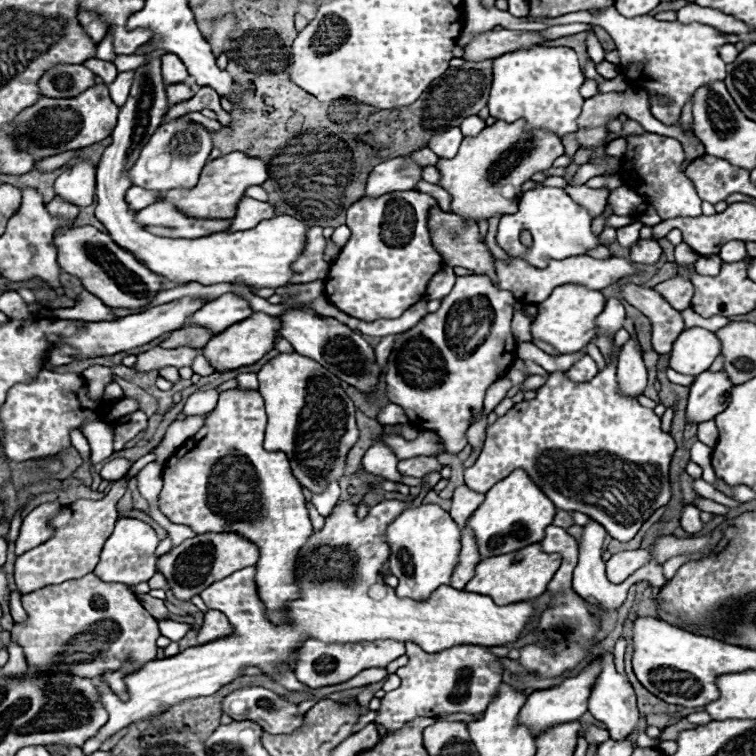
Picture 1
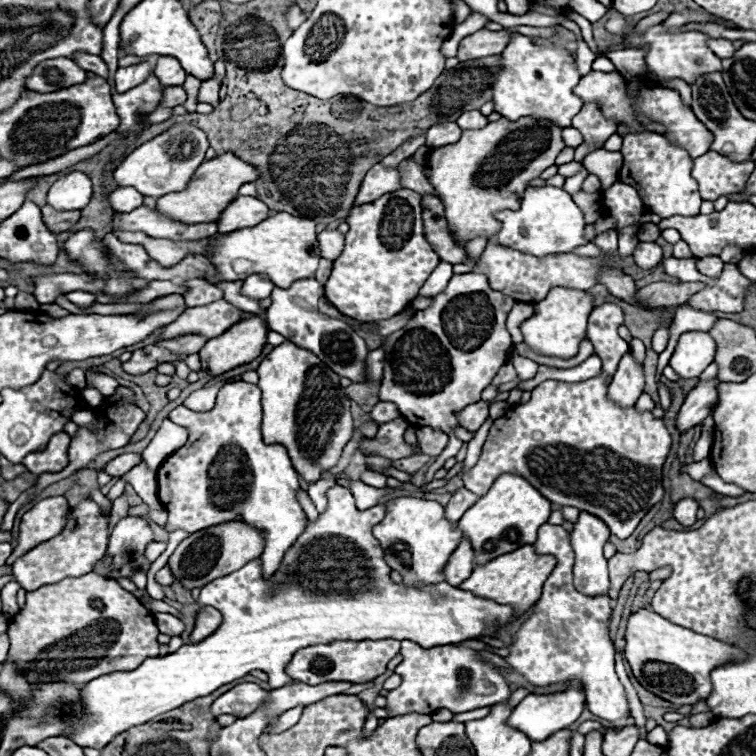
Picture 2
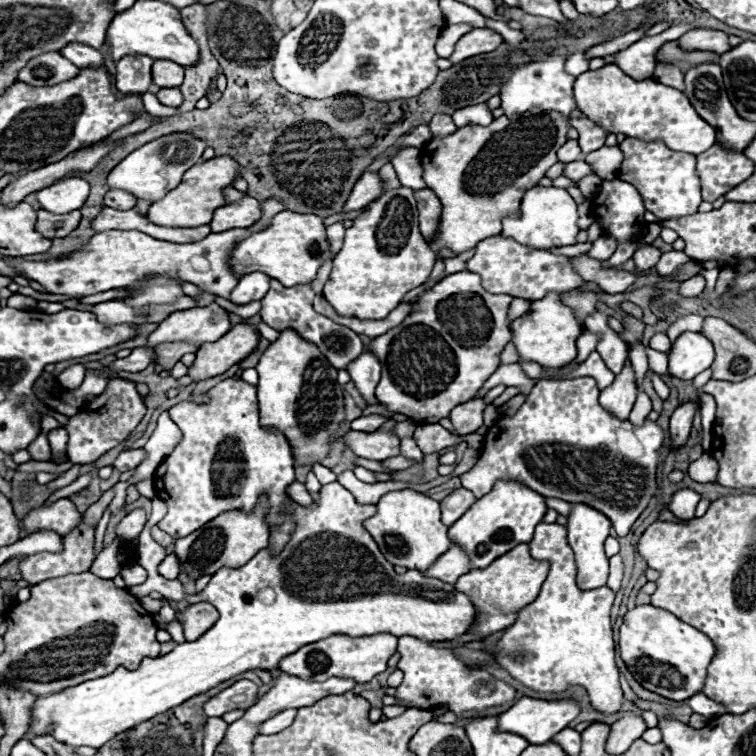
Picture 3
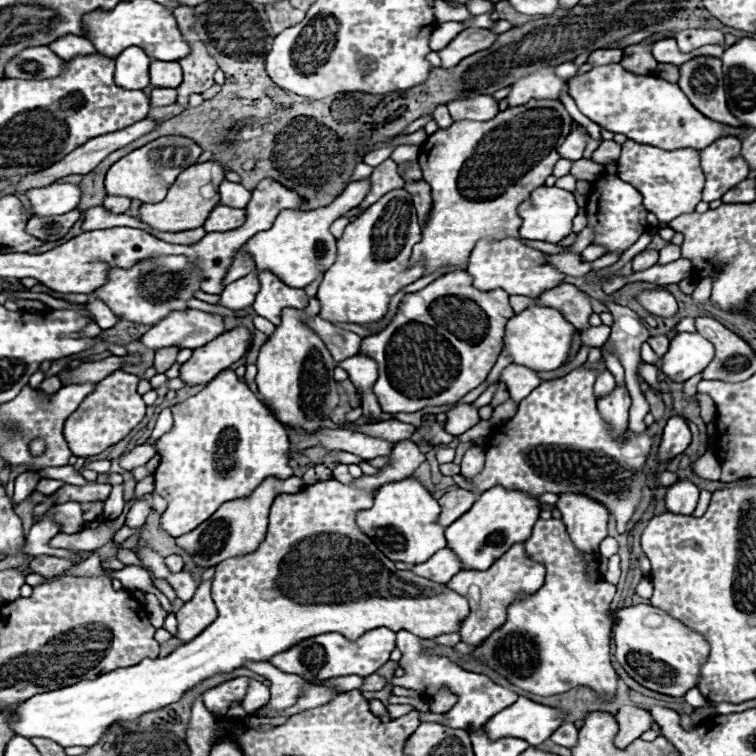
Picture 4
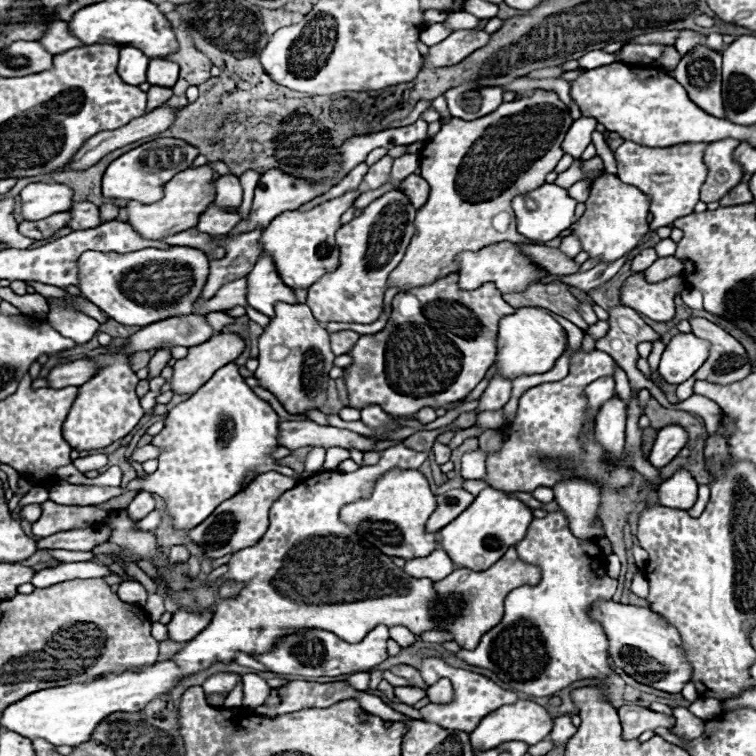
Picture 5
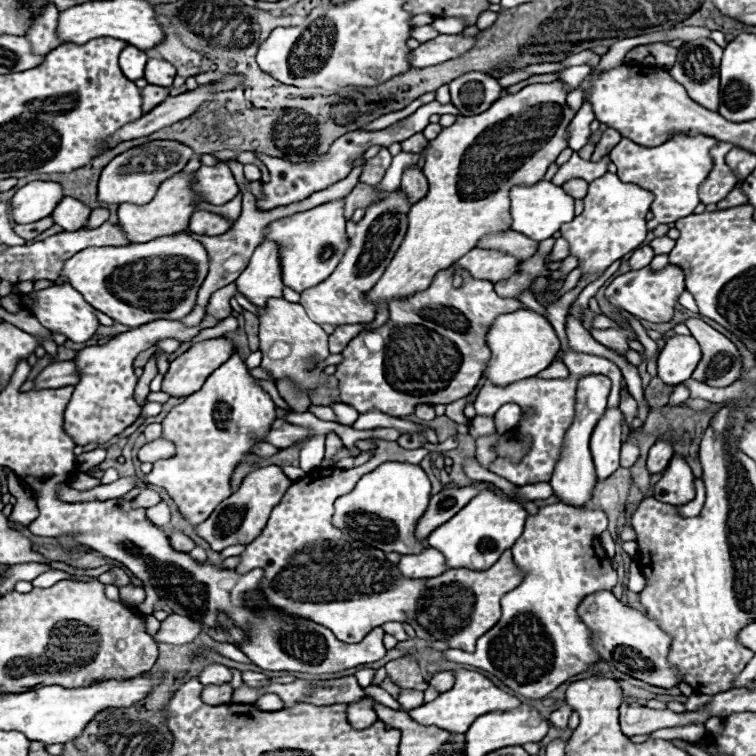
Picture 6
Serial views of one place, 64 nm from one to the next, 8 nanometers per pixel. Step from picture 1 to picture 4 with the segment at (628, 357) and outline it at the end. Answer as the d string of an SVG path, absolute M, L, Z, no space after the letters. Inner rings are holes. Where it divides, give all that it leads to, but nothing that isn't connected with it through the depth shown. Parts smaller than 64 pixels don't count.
M614 388L608 396L598 400L598 410L604 414L602 418L612 424L612 432L616 438L624 436L624 428L628 426L628 410L630 410L632 398L626 388Z

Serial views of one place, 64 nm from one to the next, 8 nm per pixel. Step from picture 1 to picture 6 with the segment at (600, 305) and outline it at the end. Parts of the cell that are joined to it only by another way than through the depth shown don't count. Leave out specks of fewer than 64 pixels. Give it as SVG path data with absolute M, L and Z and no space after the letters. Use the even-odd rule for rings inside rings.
M522 308L496 318L488 332L488 346L492 350L492 358L484 370L484 378L492 380L496 386L508 386L510 382L518 382L546 370L560 352L560 338L546 316Z

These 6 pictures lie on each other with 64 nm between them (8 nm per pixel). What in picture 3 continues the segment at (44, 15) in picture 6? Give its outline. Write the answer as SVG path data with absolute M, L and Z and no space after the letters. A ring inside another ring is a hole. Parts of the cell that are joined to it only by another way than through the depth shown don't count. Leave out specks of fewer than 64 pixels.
M70 44L66 46L62 52L60 52L64 58L68 58L72 64L76 64L78 68L80 66L102 66L104 64L104 58L102 58L102 52L98 50L92 50L84 44Z

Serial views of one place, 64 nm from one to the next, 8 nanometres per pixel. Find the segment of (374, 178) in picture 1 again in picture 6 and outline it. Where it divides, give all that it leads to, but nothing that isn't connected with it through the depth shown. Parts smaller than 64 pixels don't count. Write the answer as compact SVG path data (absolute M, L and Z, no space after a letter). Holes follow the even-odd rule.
M344 200L326 202L312 210L298 212L268 224L266 238L280 246L280 268L284 274L284 284L288 288L302 292L306 288L320 284L336 270L348 246L344 240L344 226Z

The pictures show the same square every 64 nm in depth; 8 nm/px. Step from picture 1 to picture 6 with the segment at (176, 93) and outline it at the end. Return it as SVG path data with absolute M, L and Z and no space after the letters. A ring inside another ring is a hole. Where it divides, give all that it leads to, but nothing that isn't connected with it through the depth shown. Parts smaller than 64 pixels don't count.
M148 84L146 88L142 88L142 110L144 114L152 108L156 108L160 102L164 102L164 98L168 98L170 88L162 88L162 86L154 86Z

